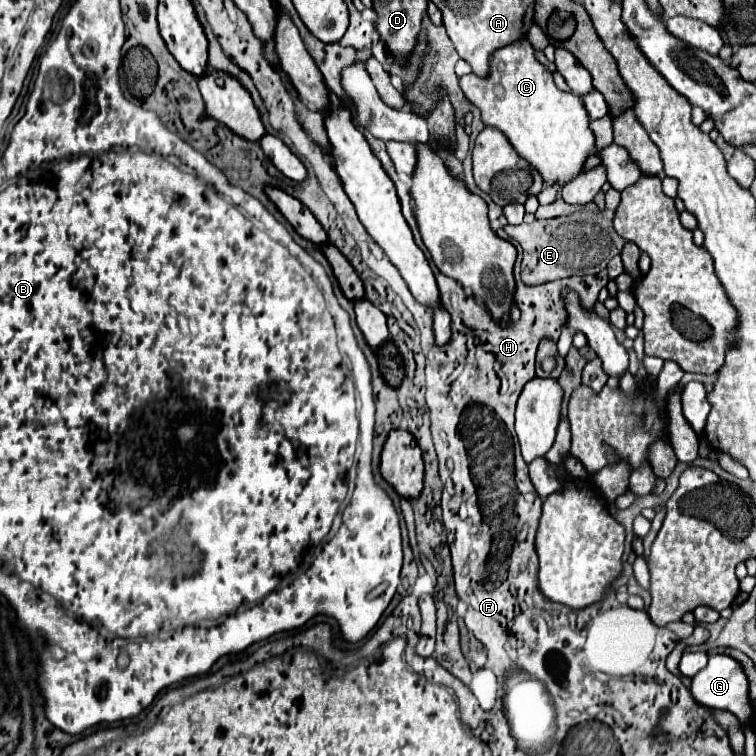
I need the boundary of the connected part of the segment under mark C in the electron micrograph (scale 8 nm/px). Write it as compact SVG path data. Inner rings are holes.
M527 38L499 48L499 52L491 56L491 70L487 76L461 76L459 84L467 100L479 108L481 120L507 134L509 142L519 152L519 156L525 158L533 168L537 168L547 184L567 184L573 176L581 172L585 158L589 156L589 150L595 146L595 136L589 128L587 110L579 96L575 96L573 92L563 92L555 86L551 72L535 60L535 50Z

